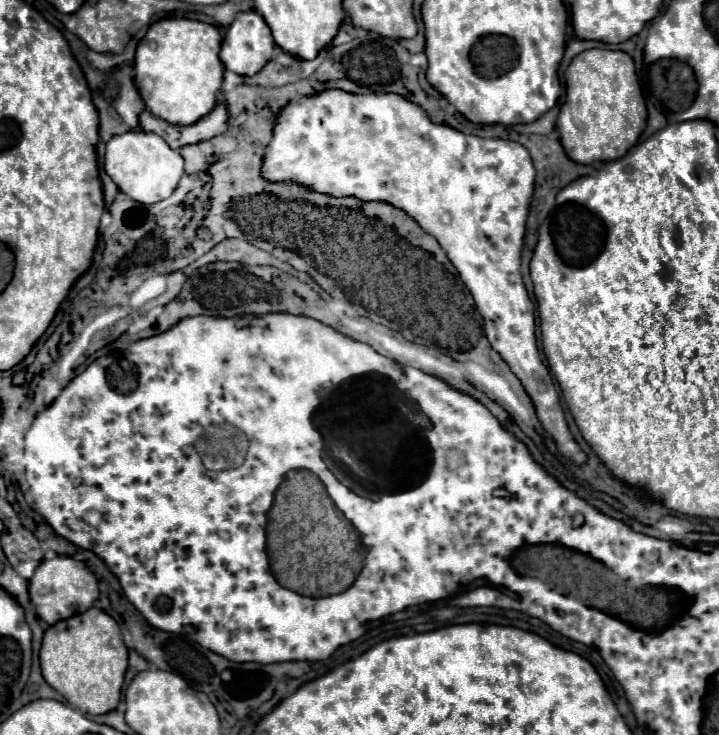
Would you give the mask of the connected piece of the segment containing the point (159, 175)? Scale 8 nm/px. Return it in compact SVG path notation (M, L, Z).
M132 130L110 138L110 142L106 144L104 170L128 198L140 204L156 204L168 198L178 186L184 174L184 160L158 134Z

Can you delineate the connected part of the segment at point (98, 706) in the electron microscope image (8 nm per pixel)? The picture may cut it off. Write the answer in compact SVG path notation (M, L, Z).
M98 608L60 620L44 632L40 648L40 666L44 680L60 692L72 706L90 716L114 710L120 702L124 672L128 668L128 650L114 618Z

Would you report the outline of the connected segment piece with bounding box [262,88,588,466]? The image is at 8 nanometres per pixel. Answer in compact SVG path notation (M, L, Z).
M332 88L308 94L302 102L288 102L276 114L272 142L266 146L262 156L262 176L270 182L300 184L312 192L336 198L352 196L362 202L386 202L412 216L440 242L450 262L456 266L480 316L484 318L488 342L522 382L526 394L534 402L538 420L554 438L558 452L574 460L576 466L586 464L588 458L568 430L548 368L540 360L534 336L534 306L520 274L522 242L536 176L530 152L520 142L468 136L448 124L434 124L422 106L400 98L400 94L348 94L346 90Z

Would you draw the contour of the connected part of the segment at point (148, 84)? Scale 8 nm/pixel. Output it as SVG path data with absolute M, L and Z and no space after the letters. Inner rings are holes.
M188 18L154 22L136 48L136 88L146 108L170 124L188 126L216 106L224 64L218 58L222 36L216 26Z

